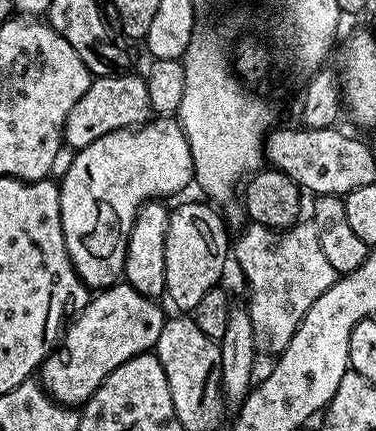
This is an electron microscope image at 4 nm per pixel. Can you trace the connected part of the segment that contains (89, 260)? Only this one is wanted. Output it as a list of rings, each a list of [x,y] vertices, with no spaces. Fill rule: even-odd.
[[[155,116],[126,130],[114,130],[101,140],[93,140],[84,150],[78,151],[69,172],[58,183],[61,196],[61,228],[65,248],[71,257],[79,279],[92,291],[106,290],[120,281],[127,241],[140,206],[148,200],[167,200],[170,194],[179,194],[193,182],[193,156],[183,125],[171,116]]]

